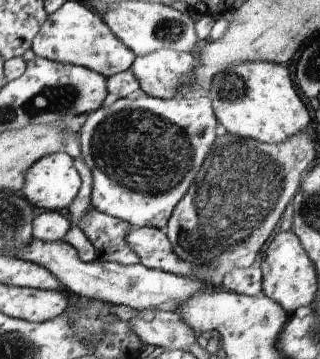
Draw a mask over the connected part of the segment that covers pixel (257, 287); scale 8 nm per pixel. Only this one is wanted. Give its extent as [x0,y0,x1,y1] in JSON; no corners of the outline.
[221,260,263,297]

